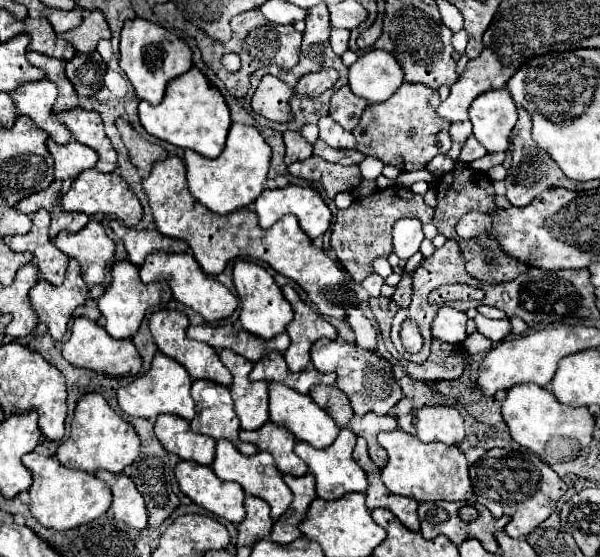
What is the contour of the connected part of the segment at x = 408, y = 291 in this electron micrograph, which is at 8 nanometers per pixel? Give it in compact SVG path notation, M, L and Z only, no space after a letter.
M404 272L402 274L402 280L400 280L400 284L396 286L396 292L394 292L394 300L396 300L396 304L400 306L400 308L406 308L408 304L410 304L410 296L412 296L412 278Z

